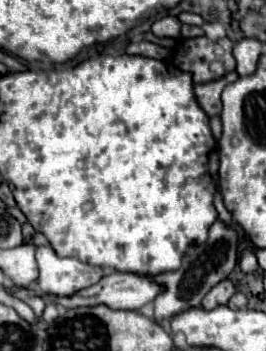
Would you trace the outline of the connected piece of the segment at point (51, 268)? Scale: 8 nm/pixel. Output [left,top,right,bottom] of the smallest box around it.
[36,247,102,295]

